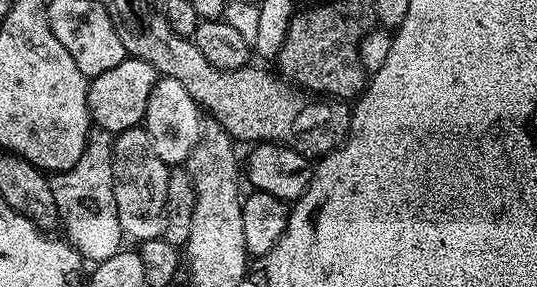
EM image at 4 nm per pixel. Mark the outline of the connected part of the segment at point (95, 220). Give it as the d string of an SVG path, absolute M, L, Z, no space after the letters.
M89 131L88 145L75 168L51 177L54 202L58 202L60 224L65 232L63 235L88 262L110 258L122 248L122 233L115 209L114 193L111 190L113 139L111 132Z

